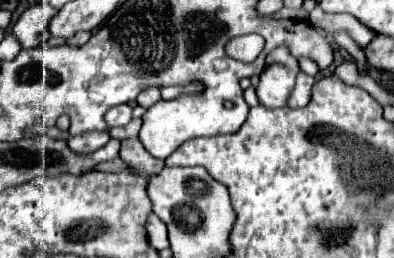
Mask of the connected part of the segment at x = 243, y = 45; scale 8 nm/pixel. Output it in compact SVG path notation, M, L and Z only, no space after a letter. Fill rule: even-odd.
M258 34L235 37L226 44L226 54L242 62L253 62L264 48L264 38Z

